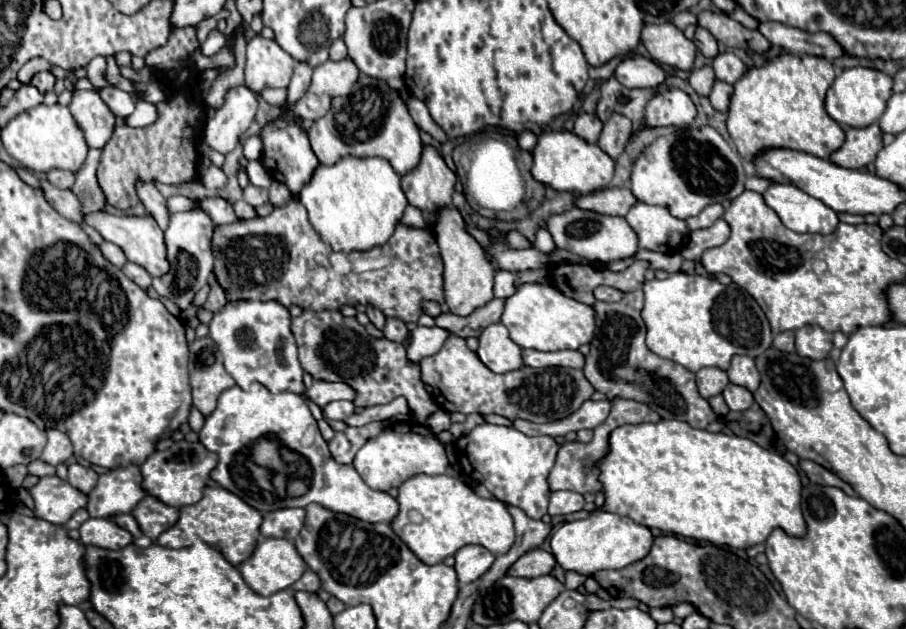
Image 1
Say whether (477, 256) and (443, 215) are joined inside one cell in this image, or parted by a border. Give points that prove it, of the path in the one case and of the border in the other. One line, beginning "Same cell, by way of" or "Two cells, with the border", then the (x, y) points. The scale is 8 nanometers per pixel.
Same cell, by way of (453, 242)

